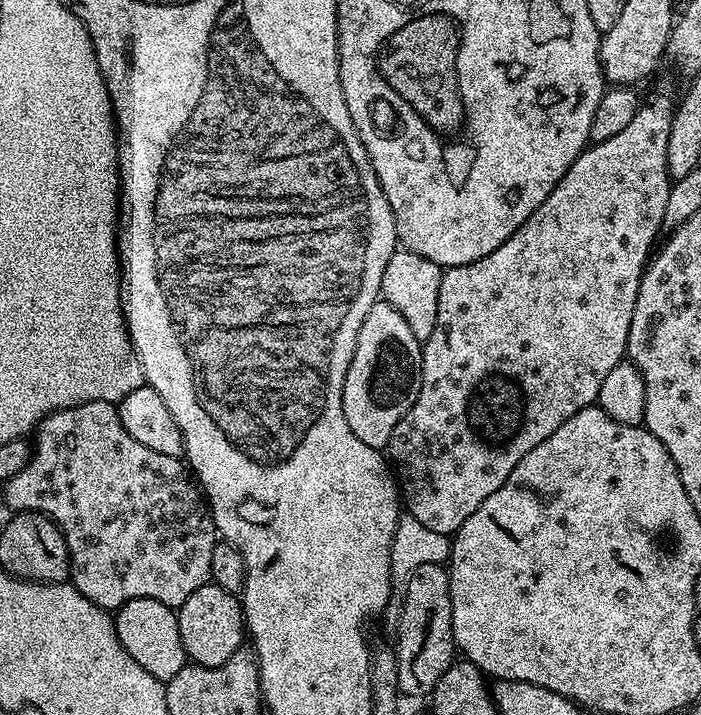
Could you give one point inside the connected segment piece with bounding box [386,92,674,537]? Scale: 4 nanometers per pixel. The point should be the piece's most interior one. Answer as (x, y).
(525, 337)

